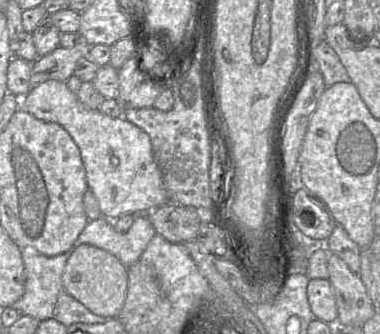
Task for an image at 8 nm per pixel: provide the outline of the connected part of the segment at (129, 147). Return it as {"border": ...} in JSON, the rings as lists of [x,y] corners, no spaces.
{"border":[[[48,80],[33,87],[21,99],[21,107],[35,118],[61,125],[78,146],[88,187],[95,194],[103,217],[115,220],[123,214],[141,214],[169,202],[161,171],[155,161],[149,135],[124,117],[111,118],[85,107],[66,82]]]}

